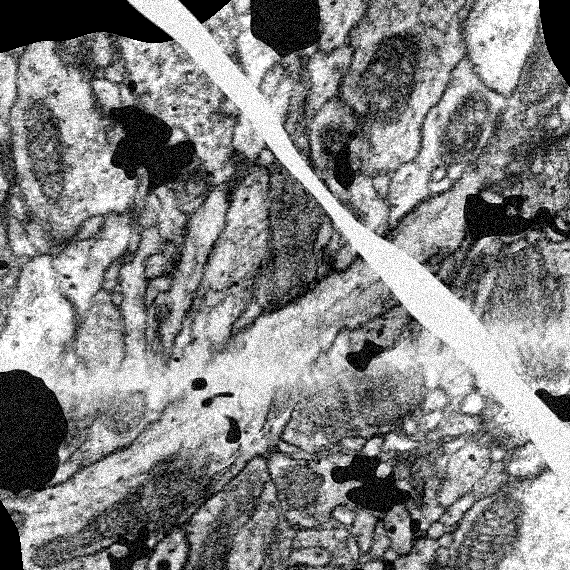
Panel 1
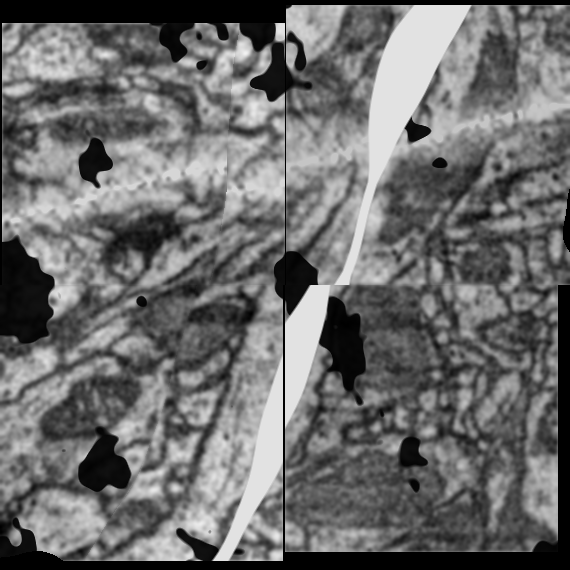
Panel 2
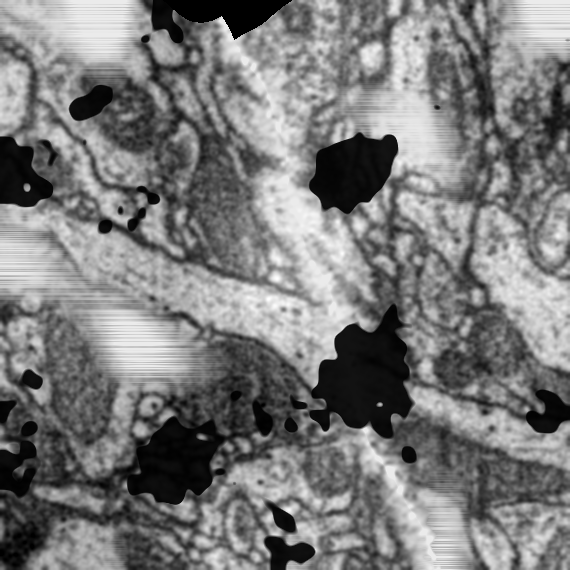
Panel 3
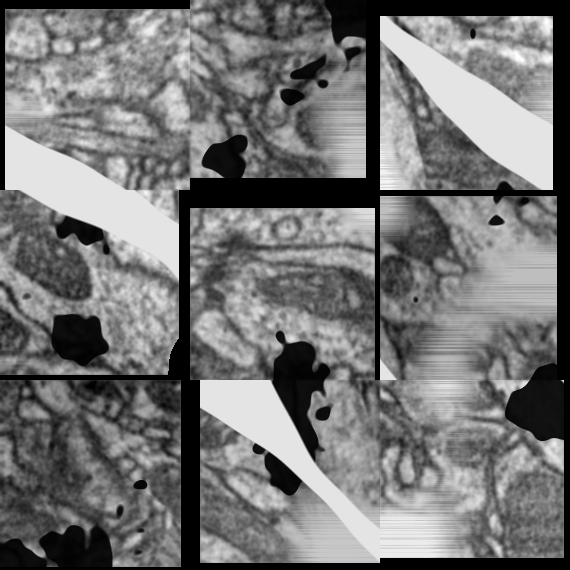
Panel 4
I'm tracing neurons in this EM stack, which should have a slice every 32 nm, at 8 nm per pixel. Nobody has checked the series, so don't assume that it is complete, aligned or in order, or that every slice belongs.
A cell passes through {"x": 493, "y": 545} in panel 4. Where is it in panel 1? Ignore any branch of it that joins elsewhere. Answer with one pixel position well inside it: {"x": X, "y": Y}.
{"x": 371, "y": 448}

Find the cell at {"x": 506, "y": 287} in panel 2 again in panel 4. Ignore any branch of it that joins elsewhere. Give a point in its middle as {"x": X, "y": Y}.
{"x": 429, "y": 475}

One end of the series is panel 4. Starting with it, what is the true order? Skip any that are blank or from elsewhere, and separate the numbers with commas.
4, 1, 3, 2

